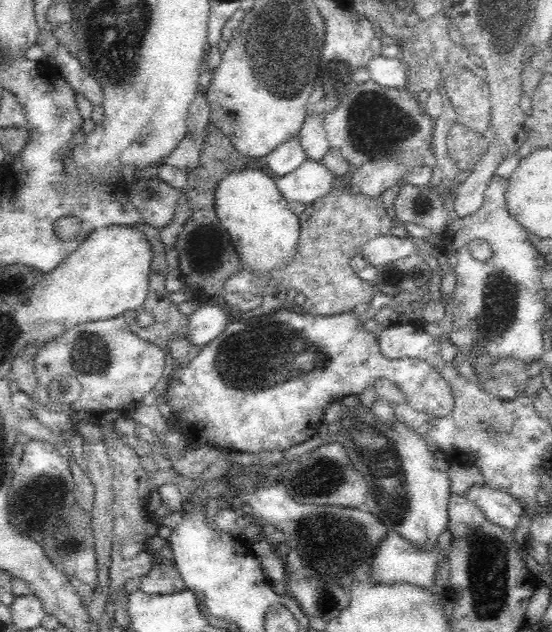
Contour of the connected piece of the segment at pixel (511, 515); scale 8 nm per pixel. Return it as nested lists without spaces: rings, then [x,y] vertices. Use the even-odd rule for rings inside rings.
[[[486,483],[474,485],[466,491],[466,499],[478,507],[478,511],[494,525],[506,529],[506,531],[516,531],[520,517],[524,515],[524,505],[512,497],[506,491],[498,491],[488,487]]]

